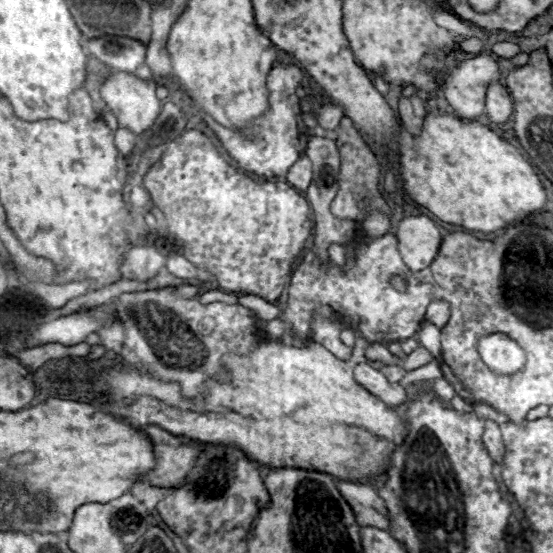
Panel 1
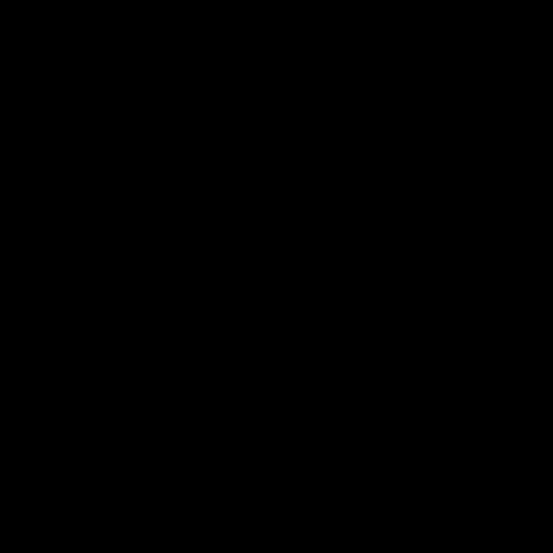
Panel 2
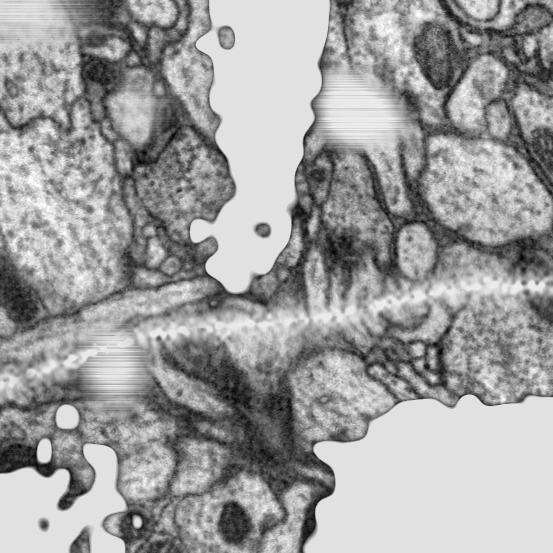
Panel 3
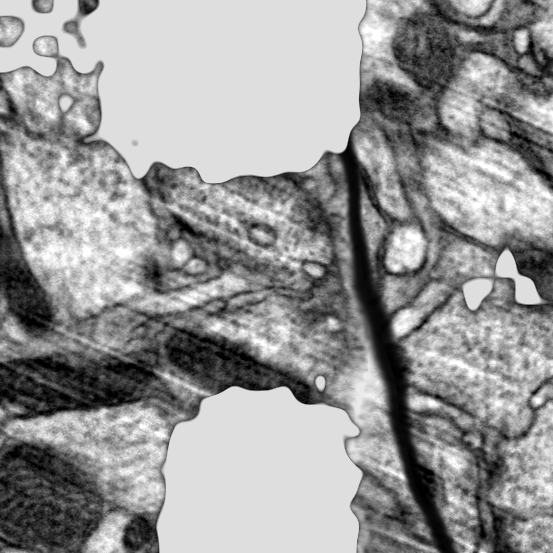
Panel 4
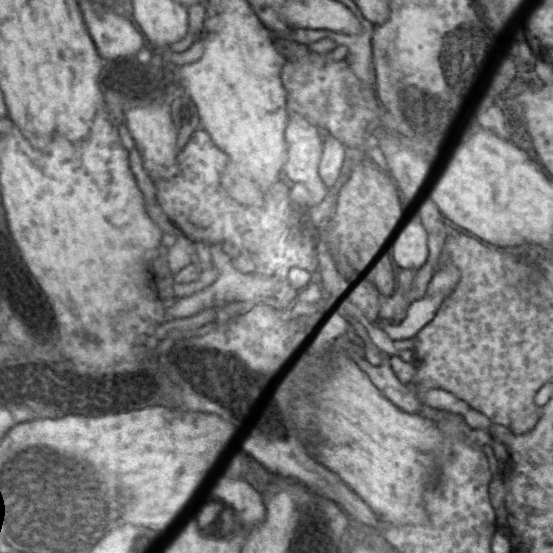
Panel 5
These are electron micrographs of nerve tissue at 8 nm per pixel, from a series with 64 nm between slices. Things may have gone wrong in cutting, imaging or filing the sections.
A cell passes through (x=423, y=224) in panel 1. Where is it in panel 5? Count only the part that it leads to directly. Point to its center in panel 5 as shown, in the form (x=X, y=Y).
(x=411, y=250)

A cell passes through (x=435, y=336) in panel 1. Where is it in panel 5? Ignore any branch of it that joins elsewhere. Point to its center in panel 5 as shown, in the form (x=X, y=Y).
(x=419, y=314)

